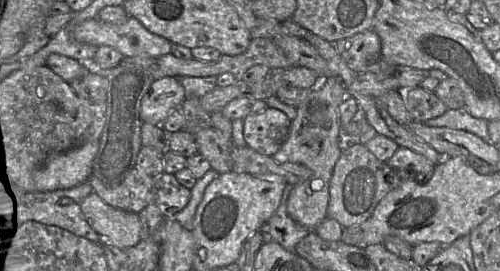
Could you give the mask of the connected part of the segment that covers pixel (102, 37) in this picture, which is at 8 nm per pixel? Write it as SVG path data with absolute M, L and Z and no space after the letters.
M129 16L122 24L113 24L101 20L99 17L88 19L79 23L75 30L76 40L95 45L97 47L106 45L113 47L126 56L158 57L171 54L173 43L165 37L150 32L138 19Z

